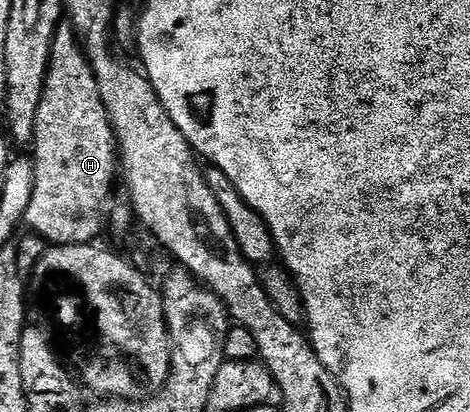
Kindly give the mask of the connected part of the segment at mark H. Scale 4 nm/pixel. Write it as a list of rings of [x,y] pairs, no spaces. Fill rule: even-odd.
[[[61,24],[56,30],[56,35],[50,48],[50,60],[48,61],[48,75],[44,78],[44,91],[42,92],[42,104],[38,104],[38,120],[34,120],[34,196],[30,200],[30,208],[26,208],[23,225],[29,226],[31,233],[45,242],[55,245],[86,245],[95,243],[99,234],[106,230],[106,215],[109,213],[108,197],[112,194],[112,181],[118,178],[118,147],[116,133],[112,130],[112,123],[108,120],[106,104],[102,104],[102,96],[98,92],[98,80],[94,80],[94,72],[90,60],[84,55],[84,49],[80,46],[80,38],[76,29],[70,24]]]

